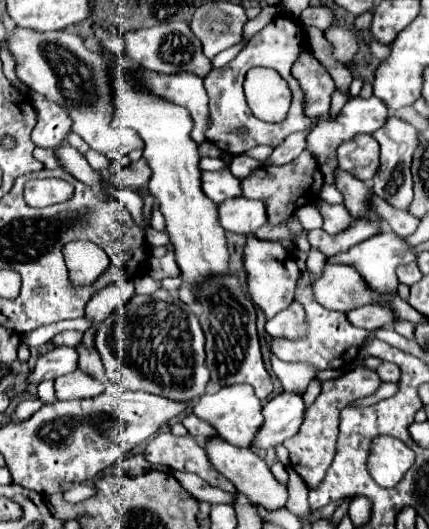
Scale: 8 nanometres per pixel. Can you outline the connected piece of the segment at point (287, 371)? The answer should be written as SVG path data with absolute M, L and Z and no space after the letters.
M271 356L271 364L273 364L273 372L277 374L277 378L283 384L285 392L305 392L305 388L309 386L309 382L317 376L317 368L313 368L311 364L289 364L289 362L281 362L277 356Z

